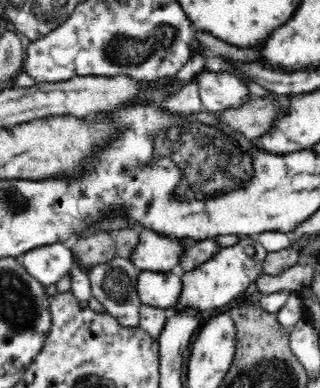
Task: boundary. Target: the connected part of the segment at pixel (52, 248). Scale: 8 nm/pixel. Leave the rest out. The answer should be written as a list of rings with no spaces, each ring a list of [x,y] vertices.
[[[55,243],[28,250],[23,260],[27,273],[45,287],[57,284],[70,274],[74,254],[71,248]]]

